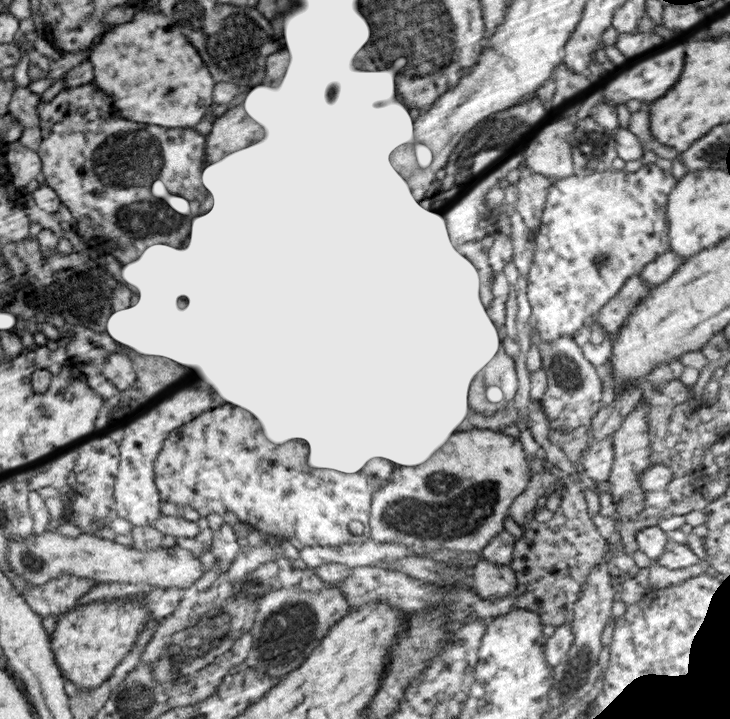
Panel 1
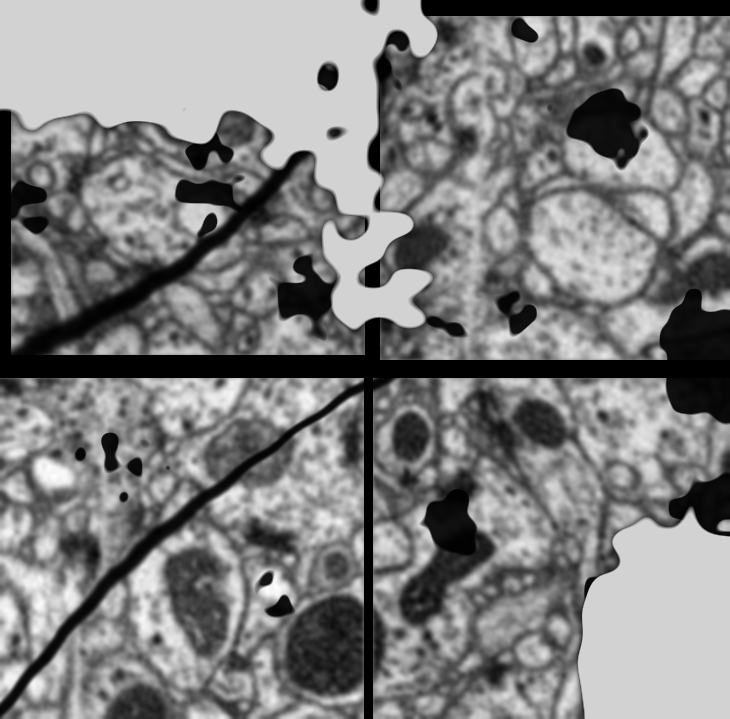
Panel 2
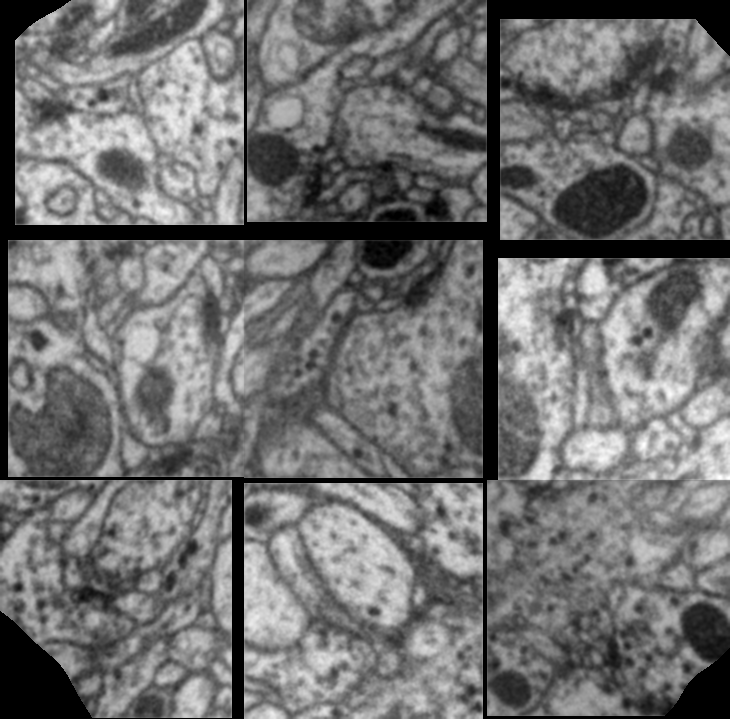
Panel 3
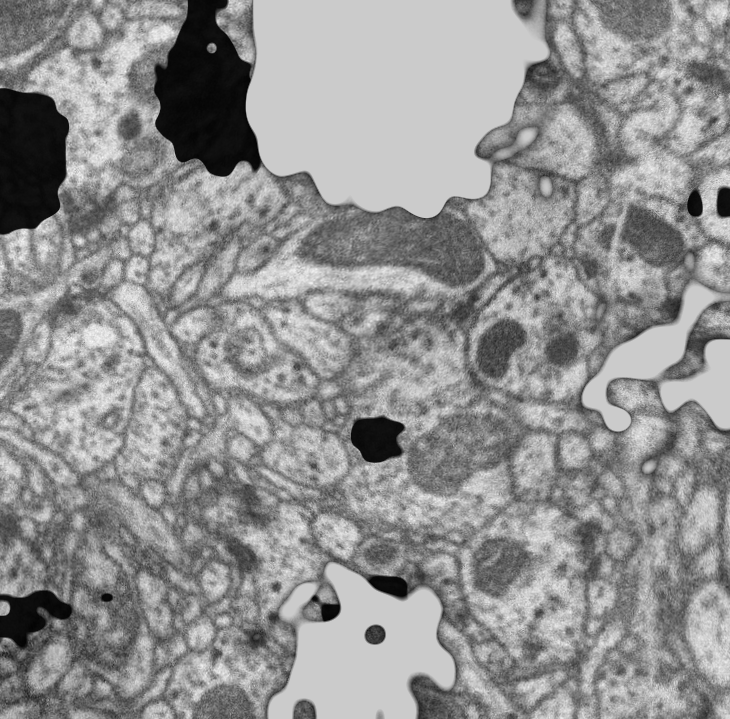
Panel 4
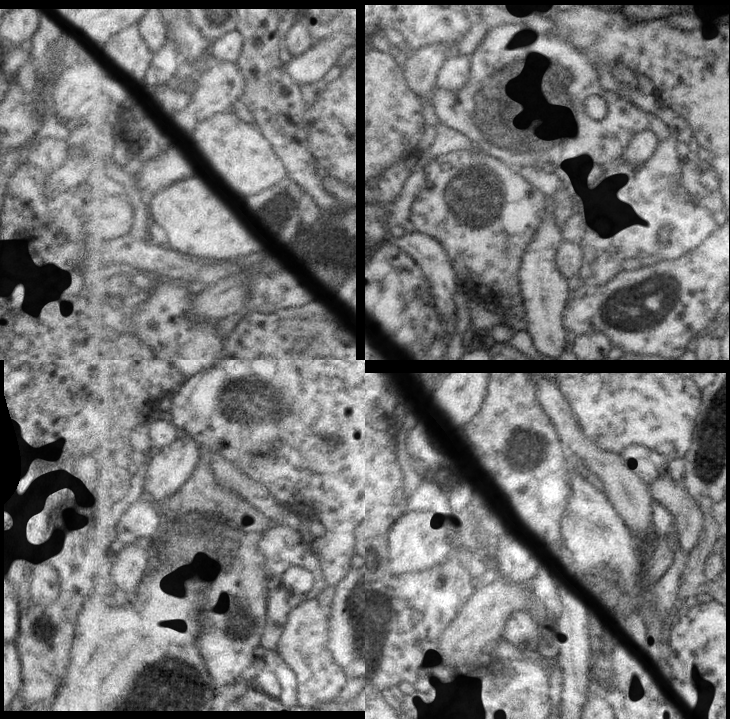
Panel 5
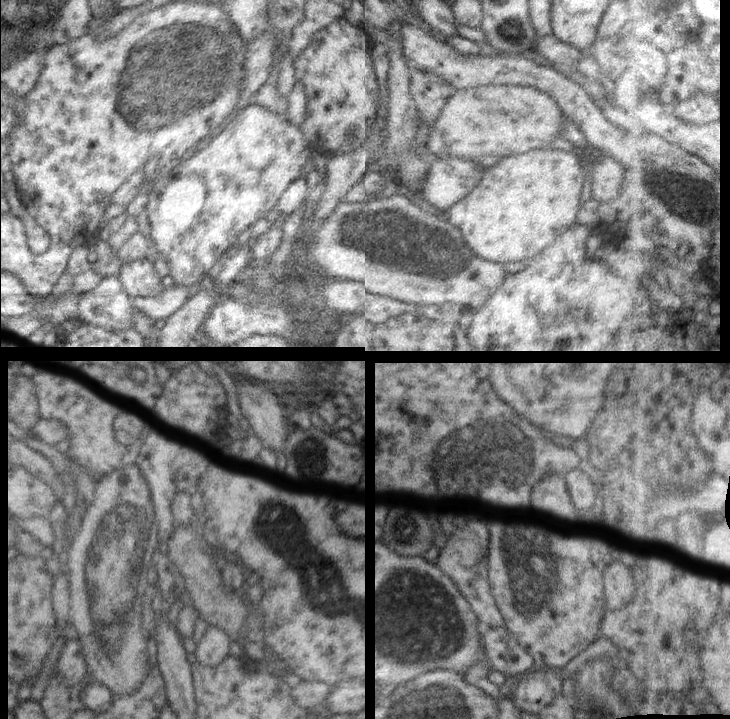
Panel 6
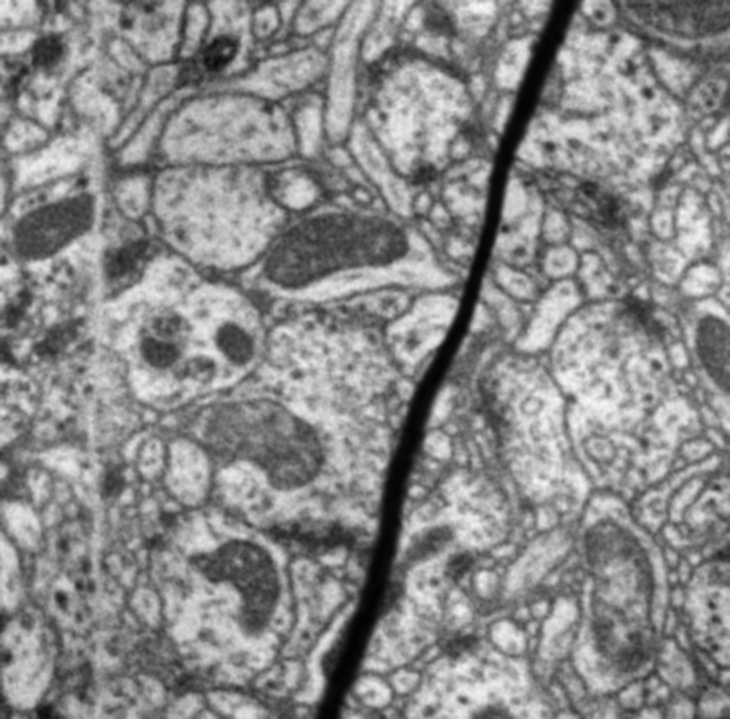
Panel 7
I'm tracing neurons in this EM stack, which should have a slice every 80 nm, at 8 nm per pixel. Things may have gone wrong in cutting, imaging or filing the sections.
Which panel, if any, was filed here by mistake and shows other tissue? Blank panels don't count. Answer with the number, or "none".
1

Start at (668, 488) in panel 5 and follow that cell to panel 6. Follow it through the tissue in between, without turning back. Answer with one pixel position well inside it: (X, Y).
(20, 493)

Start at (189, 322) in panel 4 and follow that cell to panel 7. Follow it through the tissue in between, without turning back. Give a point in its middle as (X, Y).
(436, 317)

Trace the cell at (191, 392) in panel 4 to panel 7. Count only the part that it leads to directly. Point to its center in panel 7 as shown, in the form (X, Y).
(565, 297)

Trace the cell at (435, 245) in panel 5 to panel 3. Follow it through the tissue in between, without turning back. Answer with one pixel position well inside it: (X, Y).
(262, 296)

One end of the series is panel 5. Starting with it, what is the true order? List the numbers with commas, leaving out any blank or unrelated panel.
5, 3, 2, 6, 7, 4

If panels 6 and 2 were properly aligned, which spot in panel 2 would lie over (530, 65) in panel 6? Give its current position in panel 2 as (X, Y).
(577, 94)

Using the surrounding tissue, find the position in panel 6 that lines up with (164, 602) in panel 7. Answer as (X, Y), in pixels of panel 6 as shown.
(596, 585)

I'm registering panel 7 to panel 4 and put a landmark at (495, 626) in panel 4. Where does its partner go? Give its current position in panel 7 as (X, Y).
(268, 639)

